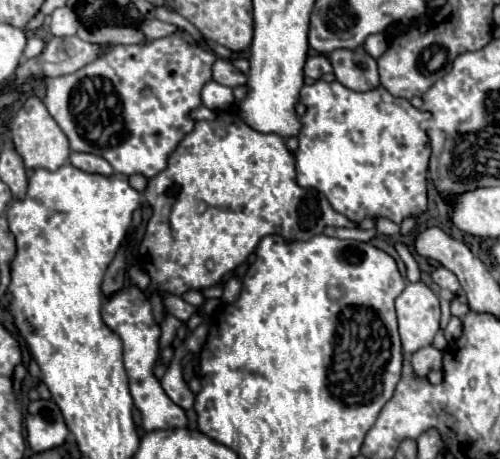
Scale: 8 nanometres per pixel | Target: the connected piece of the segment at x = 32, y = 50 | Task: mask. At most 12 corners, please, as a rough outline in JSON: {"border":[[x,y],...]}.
{"border":[[33,36],[27,39],[24,56],[38,56],[45,43]]}

